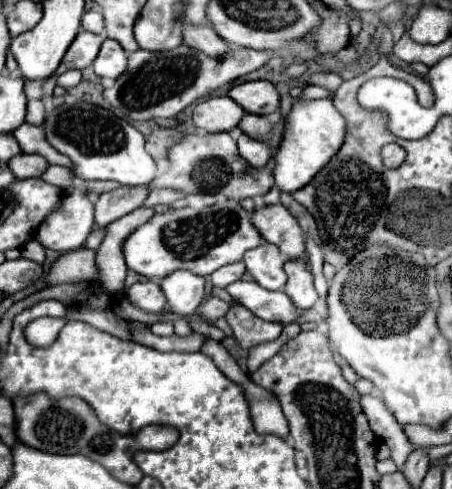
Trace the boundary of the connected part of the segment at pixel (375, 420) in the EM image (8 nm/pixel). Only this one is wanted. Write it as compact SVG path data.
M375 395L361 397L361 407L363 407L365 415L369 417L373 433L377 433L377 437L381 441L385 441L387 447L391 449L391 459L395 461L397 469L403 469L405 457L411 453L411 445L405 439L405 435L401 431L401 425L387 411L385 403L381 403L381 399L375 397Z

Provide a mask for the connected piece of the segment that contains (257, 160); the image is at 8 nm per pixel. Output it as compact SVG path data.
M241 133L241 137L237 139L237 145L239 145L239 153L245 161L249 161L253 167L261 169L265 167L265 163L269 161L271 157L271 149L267 143L263 141L257 141L257 139L251 139L247 133Z

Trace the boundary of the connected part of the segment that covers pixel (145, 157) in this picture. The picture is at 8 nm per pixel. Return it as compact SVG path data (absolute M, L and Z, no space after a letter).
M75 101L73 105L59 105L45 117L45 139L61 155L67 155L73 163L73 177L79 181L117 181L121 185L145 185L155 177L155 161L145 151L143 135L119 119L111 111Z

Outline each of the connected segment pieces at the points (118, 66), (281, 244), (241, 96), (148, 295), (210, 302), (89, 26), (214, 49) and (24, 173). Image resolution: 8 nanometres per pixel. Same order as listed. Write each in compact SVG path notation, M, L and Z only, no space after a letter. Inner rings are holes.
M105 39L103 47L93 63L93 69L95 69L97 77L117 79L127 69L127 53L121 49L121 45L117 45L117 41Z
M281 203L255 207L255 211L251 213L251 221L259 229L263 239L277 245L287 259L307 259L303 231L297 219Z
M249 81L233 87L229 97L237 101L247 113L271 115L279 109L279 93L269 81Z
M153 281L133 283L129 289L125 289L125 295L131 301L131 305L137 305L147 313L161 313L167 303L161 287Z
M209 297L209 299L205 301L205 305L203 305L203 317L205 317L207 321L215 321L215 319L223 317L223 313L229 311L231 307L233 307L233 303L221 301L221 299L217 299L217 297Z
M87 11L81 19L81 25L85 31L91 31L91 33L101 33L103 31L103 17L101 13L97 11Z
M191 23L183 25L183 43L191 49L197 49L213 59L223 59L231 49L227 41L223 41L211 27L197 27Z
M17 155L9 163L9 169L17 179L31 179L31 177L41 177L45 169L49 167L49 161L43 155Z

